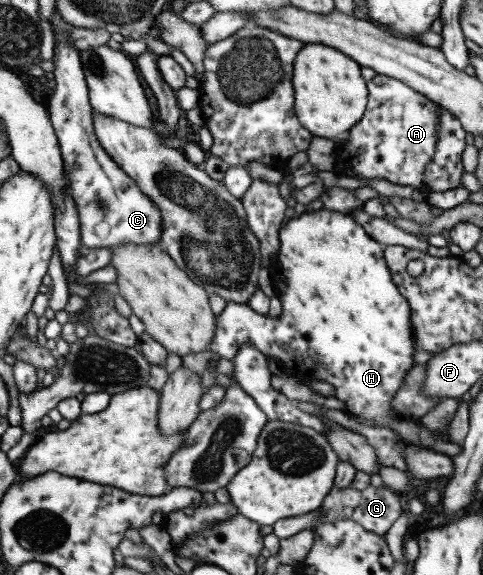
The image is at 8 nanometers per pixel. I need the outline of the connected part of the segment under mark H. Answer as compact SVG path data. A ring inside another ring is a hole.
M324 208L313 213L304 212L300 217L289 216L288 222L280 228L279 235L280 249L270 269L274 275L276 295L282 302L282 314L279 317L260 315L246 304L228 302L222 313L217 315L216 332L214 332L214 338L212 338L210 346L208 346L208 351L214 353L215 356L220 355L220 357L224 357L224 359L232 362L238 353L238 349L244 343L253 343L258 347L258 351L264 355L275 357L287 366L296 366L299 371L298 375L302 376L304 380L319 379L333 385L336 390L335 397L345 403L347 413L372 421L378 427L387 427L386 425L392 422L394 417L396 418L396 413L392 411L392 399L394 399L396 391L402 385L403 378L408 370L415 365L414 354L416 352L416 345L414 345L414 327L412 327L412 317L410 317L410 305L408 305L406 297L402 295L401 291L393 283L383 255L384 246L374 241L349 214L328 211Z

